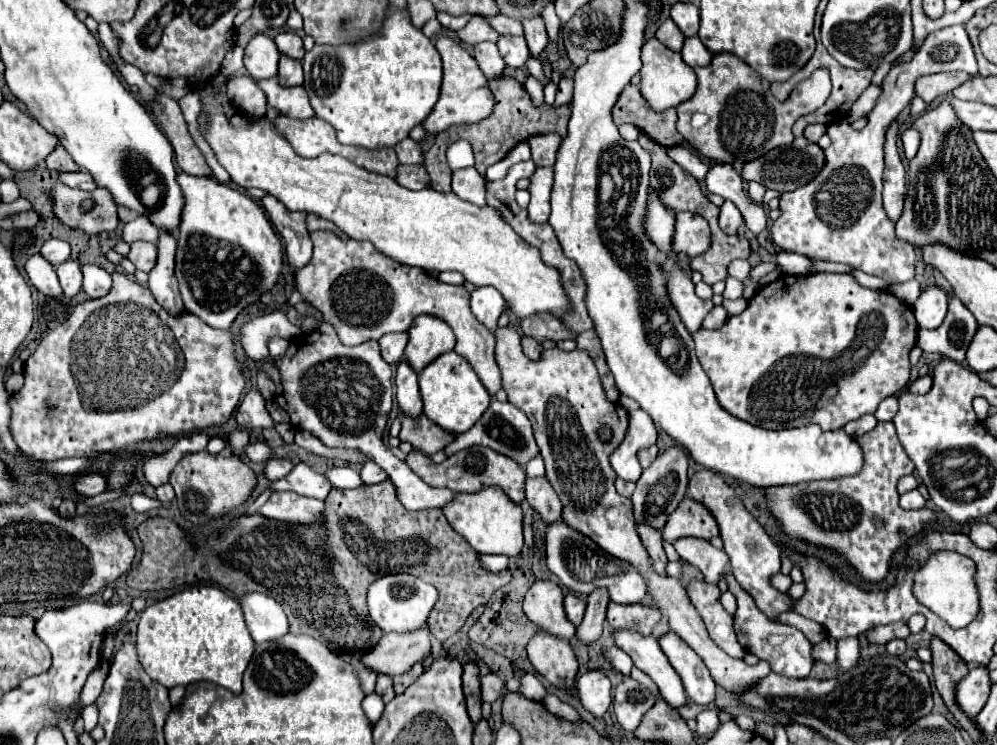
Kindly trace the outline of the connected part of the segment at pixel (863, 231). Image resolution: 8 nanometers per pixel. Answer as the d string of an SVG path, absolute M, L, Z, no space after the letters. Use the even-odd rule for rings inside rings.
M948 26L928 34L910 62L890 68L880 84L882 92L872 112L868 114L866 128L854 130L844 120L828 126L832 144L824 152L824 170L806 186L780 194L782 214L772 224L772 240L778 248L816 260L844 262L854 266L856 270L882 278L888 284L898 284L914 278L914 246L896 238L894 222L882 208L884 132L914 98L916 80L920 76L946 70L964 70L968 74L978 72L972 44L962 26Z

